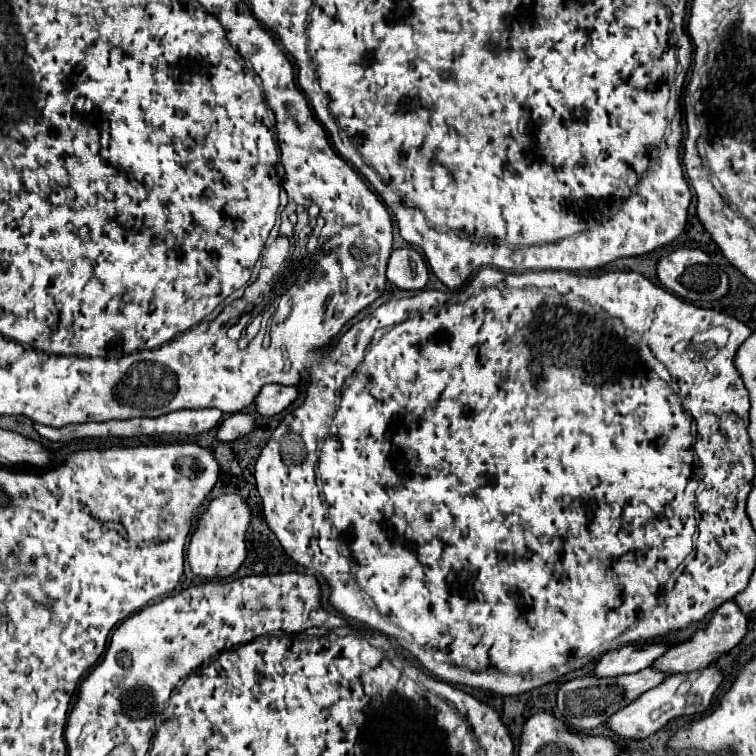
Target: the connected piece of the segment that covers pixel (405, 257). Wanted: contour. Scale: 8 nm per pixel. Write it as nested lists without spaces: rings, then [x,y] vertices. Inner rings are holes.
[[[413,247],[393,249],[387,263],[387,279],[405,291],[419,291],[427,285],[427,265]]]

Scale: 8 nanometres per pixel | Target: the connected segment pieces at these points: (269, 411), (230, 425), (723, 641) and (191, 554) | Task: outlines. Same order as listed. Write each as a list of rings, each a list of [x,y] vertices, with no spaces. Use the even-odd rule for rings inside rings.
[[[267,385],[263,391],[259,391],[259,397],[255,397],[255,409],[263,417],[273,417],[287,409],[297,399],[295,387],[285,385]]]
[[[235,413],[223,419],[223,423],[217,429],[217,439],[223,443],[235,441],[255,429],[255,417],[249,413]]]
[[[727,601],[723,603],[723,607],[719,607],[715,613],[713,613],[713,619],[709,623],[707,629],[699,629],[691,641],[687,643],[681,643],[681,645],[675,645],[675,647],[669,647],[665,651],[665,655],[661,655],[659,659],[655,659],[653,667],[665,675],[677,675],[677,673],[691,673],[691,671],[697,671],[697,669],[703,669],[707,667],[713,659],[717,659],[721,653],[733,649],[741,639],[743,635],[747,633],[747,617],[739,611],[739,607],[733,603],[733,601]]]
[[[221,495],[211,501],[209,509],[199,517],[197,529],[187,545],[187,561],[191,571],[203,579],[225,579],[231,577],[247,557],[245,531],[251,521],[249,505],[239,495]]]

